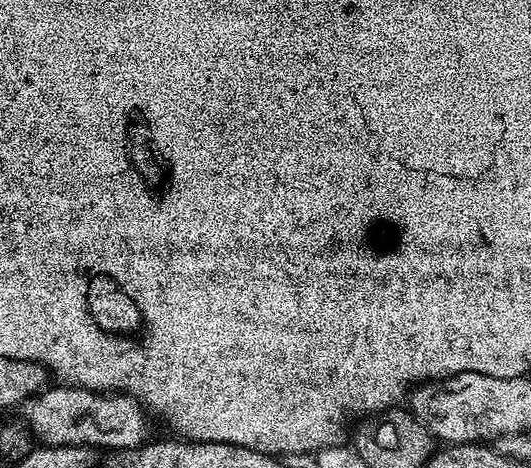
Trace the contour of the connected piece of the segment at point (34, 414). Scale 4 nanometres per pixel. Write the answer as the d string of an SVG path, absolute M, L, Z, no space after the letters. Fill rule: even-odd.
M51 385L39 392L37 397L26 399L21 404L22 422L31 429L32 436L40 444L49 447L108 447L108 452L130 451L132 447L142 447L152 438L151 427L147 424L148 412L142 403L126 393L100 393L87 387Z

